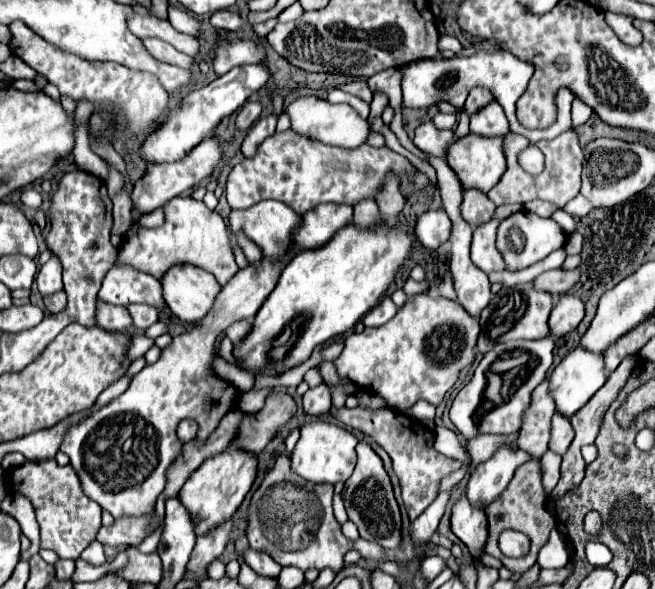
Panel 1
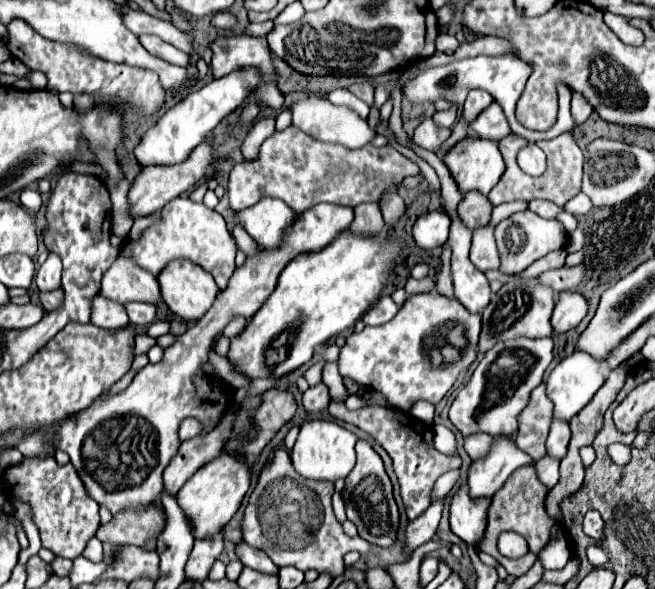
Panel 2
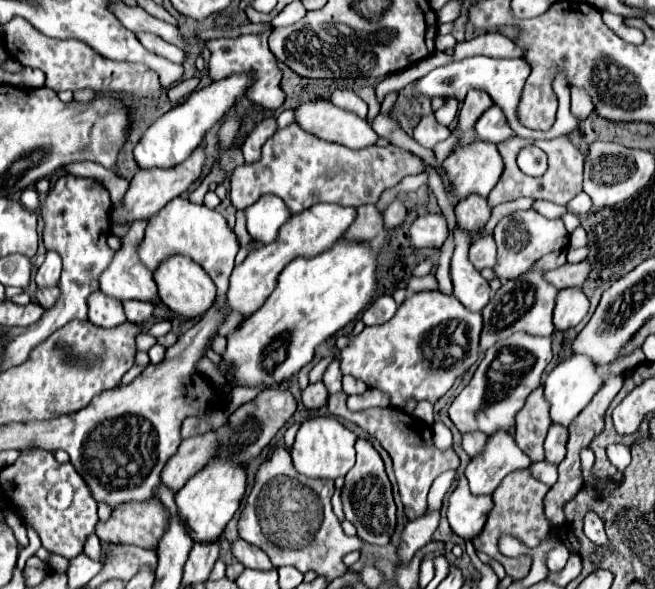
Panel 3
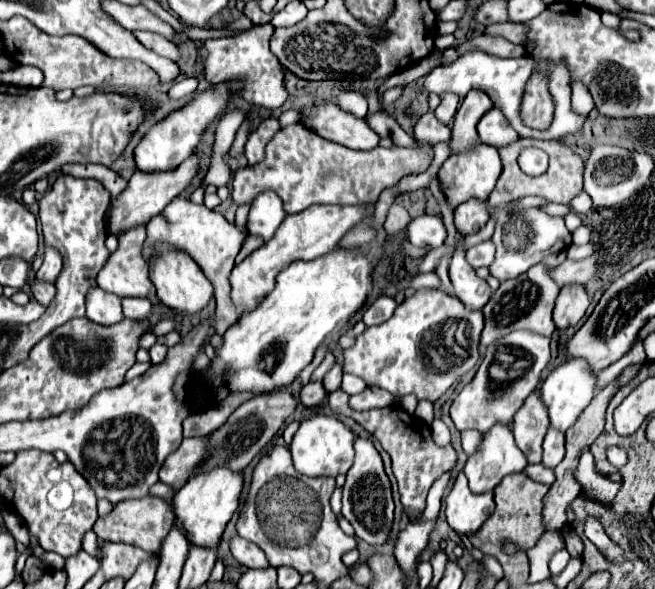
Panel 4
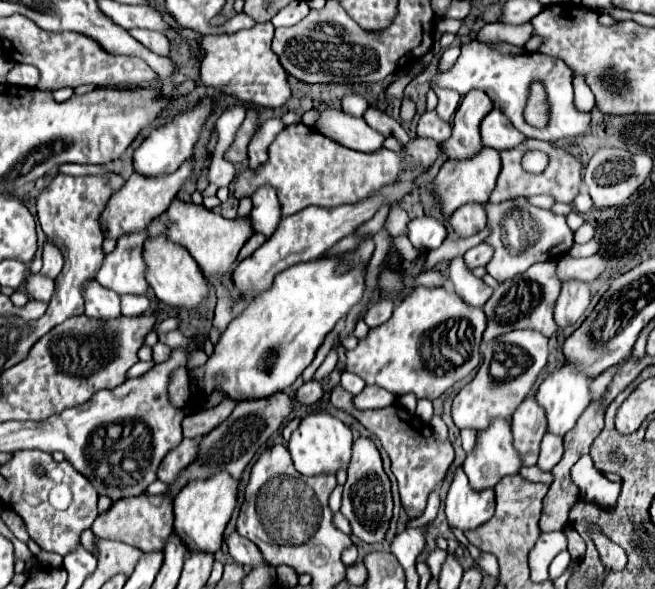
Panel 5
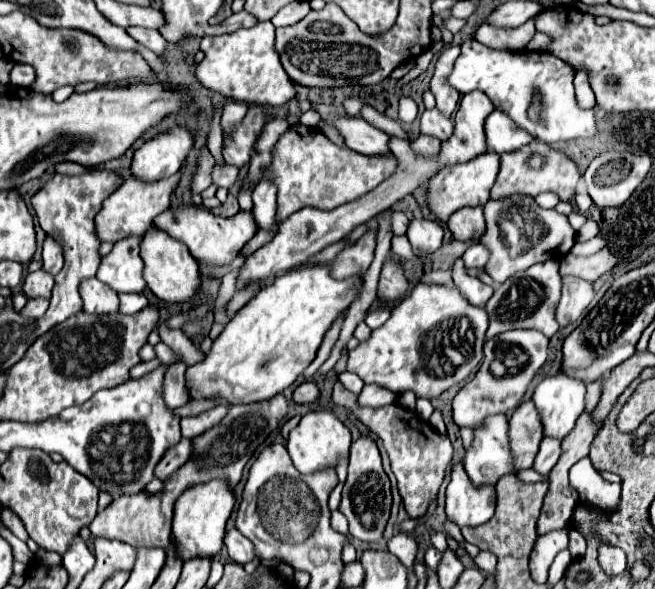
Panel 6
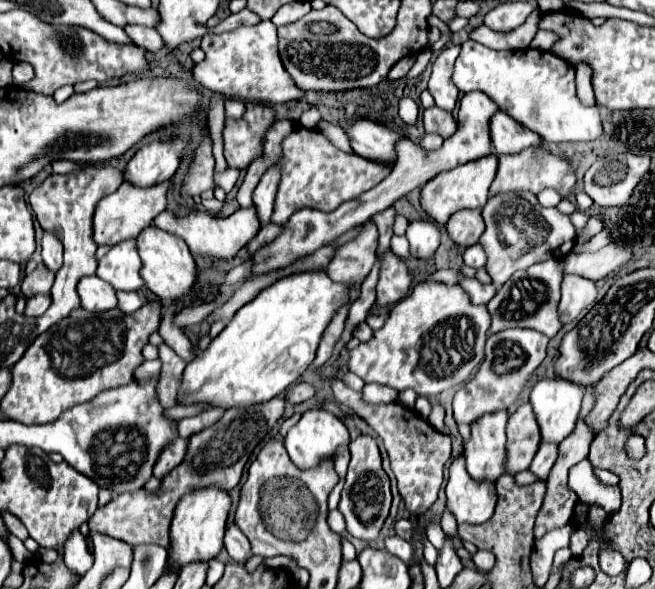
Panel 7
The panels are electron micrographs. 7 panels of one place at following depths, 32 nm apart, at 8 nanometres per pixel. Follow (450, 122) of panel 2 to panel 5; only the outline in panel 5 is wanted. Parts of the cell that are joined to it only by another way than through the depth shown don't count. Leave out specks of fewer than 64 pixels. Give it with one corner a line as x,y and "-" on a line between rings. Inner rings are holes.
436,88
434,90
436,96
438,96
438,106
436,106
436,112
444,118
444,120
452,120
456,108
458,108
458,102
460,102
460,94
454,92
454,90
446,90
446,88

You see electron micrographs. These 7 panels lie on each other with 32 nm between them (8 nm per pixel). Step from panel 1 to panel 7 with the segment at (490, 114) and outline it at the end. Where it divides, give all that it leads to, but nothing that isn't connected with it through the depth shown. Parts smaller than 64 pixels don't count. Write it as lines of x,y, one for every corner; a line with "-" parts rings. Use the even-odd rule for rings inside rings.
496,112
490,122
492,130
492,146
496,154
518,154
524,148
542,144
542,136
530,128
524,128
512,116
504,112

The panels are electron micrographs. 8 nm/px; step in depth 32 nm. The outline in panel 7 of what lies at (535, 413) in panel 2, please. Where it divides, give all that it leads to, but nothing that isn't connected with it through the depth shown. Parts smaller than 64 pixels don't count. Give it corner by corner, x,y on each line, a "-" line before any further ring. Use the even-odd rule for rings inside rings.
522,404
516,408
516,412
508,420
506,430
506,462
504,470
506,474
514,476
522,470
528,470
528,464
532,462
532,456
536,454
536,448
540,446
540,428
536,424
536,416
532,412
530,404

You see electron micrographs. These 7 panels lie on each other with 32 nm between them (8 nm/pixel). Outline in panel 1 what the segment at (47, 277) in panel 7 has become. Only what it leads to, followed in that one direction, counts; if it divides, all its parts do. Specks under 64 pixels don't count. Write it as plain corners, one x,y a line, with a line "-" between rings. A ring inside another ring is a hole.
62,290
56,292
56,294
52,294
52,296
44,296
44,306
46,306
48,312
52,312
52,314
60,312
60,310
64,308
64,302
66,302
66,294
64,294

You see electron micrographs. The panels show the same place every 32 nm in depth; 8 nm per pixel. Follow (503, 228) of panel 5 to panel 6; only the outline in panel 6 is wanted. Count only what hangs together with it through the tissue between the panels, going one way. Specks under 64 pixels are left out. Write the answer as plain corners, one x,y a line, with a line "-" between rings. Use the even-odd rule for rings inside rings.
488,200
488,204
484,206
484,218
486,218
486,232
480,238
480,244
484,244
490,252
490,260
486,264
486,272
492,276
492,280
496,284
506,282
514,272
520,270
528,270
532,264
536,262
544,262
562,256
570,252
570,248
574,246
574,238
576,238
576,230
570,226
568,216
558,214
556,210
546,210
540,208
538,204
522,204
520,206
522,212
514,212
514,218
508,224
508,234
502,232
498,220
500,220
500,208
496,200
-
564,244
564,246
562,246

